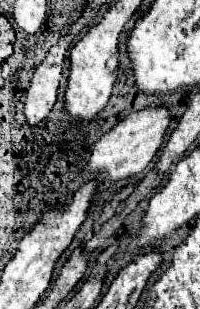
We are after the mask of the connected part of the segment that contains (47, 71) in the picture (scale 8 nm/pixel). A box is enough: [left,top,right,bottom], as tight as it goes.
[24,24,78,126]

